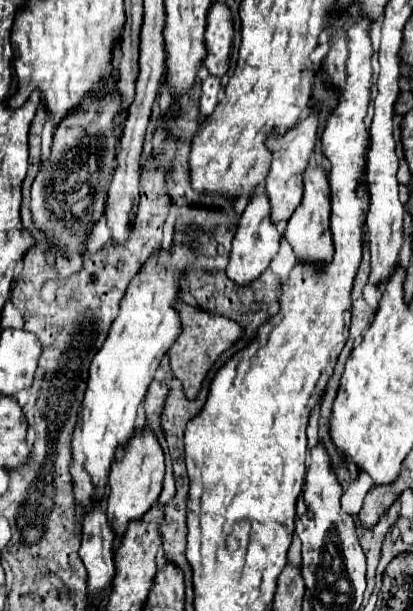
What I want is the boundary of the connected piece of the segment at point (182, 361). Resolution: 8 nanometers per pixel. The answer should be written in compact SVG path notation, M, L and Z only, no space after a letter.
M176 302L174 306L180 314L182 332L180 332L178 340L172 344L172 348L168 350L168 360L170 360L170 368L172 368L174 378L178 378L182 382L184 396L188 400L192 400L192 398L196 398L200 384L206 378L212 364L216 362L216 358L240 338L242 328L240 328L240 324L236 324L220 314L210 314L210 312L202 310L200 306L190 306L184 302Z

